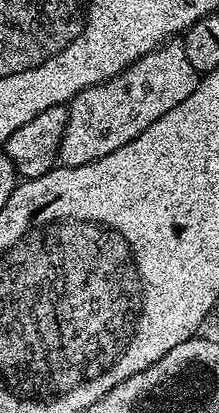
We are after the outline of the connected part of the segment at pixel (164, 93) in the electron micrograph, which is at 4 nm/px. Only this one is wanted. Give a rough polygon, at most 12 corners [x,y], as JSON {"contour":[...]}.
{"contour":[[171,39],[68,102],[59,162],[104,159],[196,91]]}

